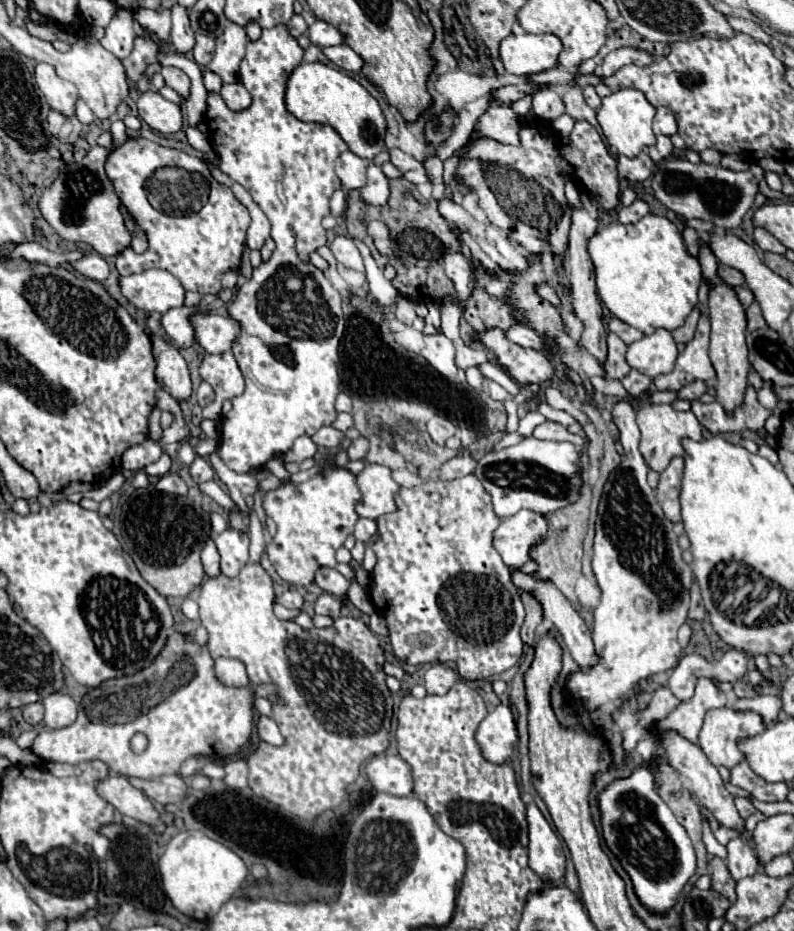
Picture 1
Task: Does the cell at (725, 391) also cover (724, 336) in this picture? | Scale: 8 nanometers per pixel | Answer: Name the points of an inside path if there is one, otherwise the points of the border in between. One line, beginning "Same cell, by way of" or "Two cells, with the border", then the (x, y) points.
Same cell, by way of (720, 365)

